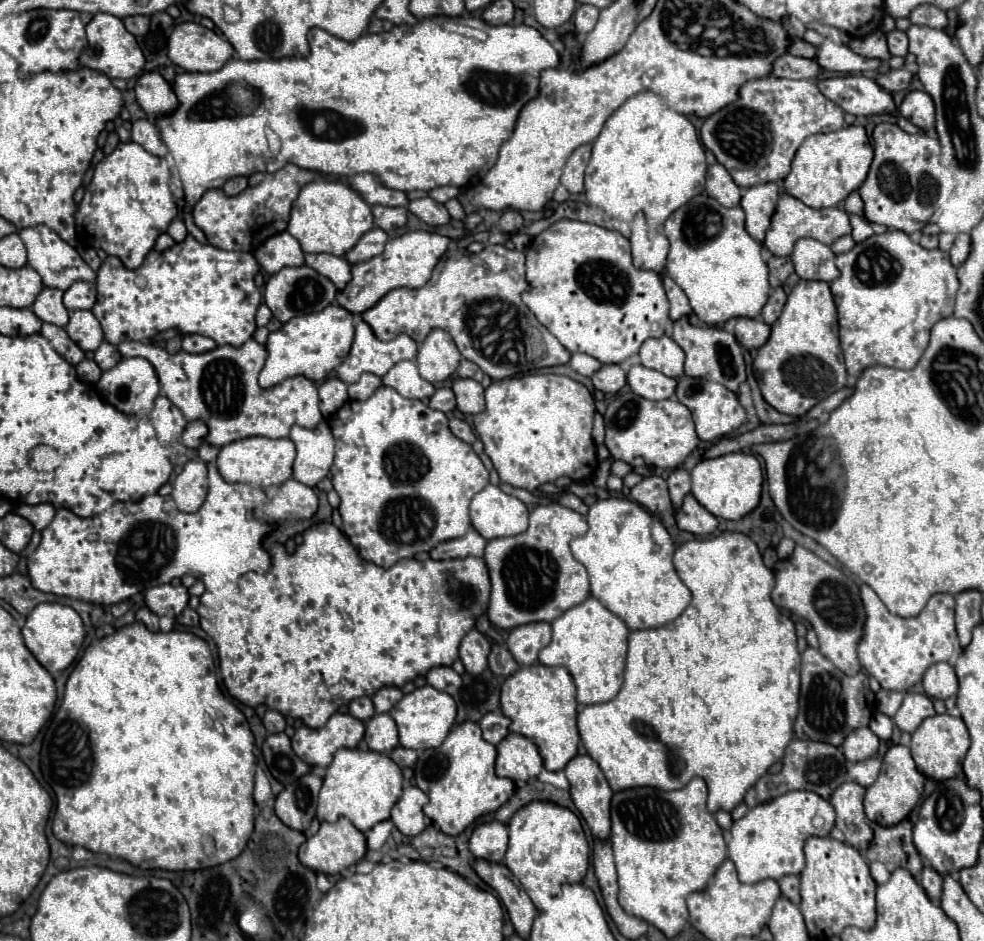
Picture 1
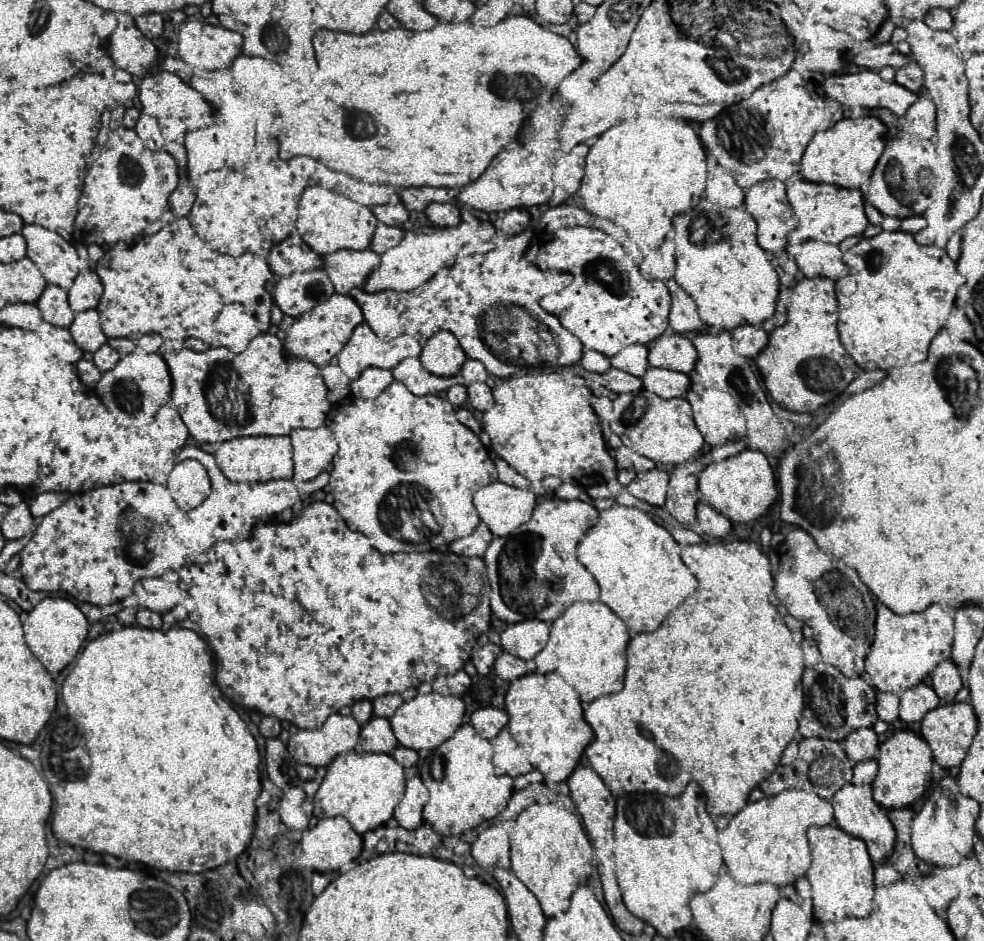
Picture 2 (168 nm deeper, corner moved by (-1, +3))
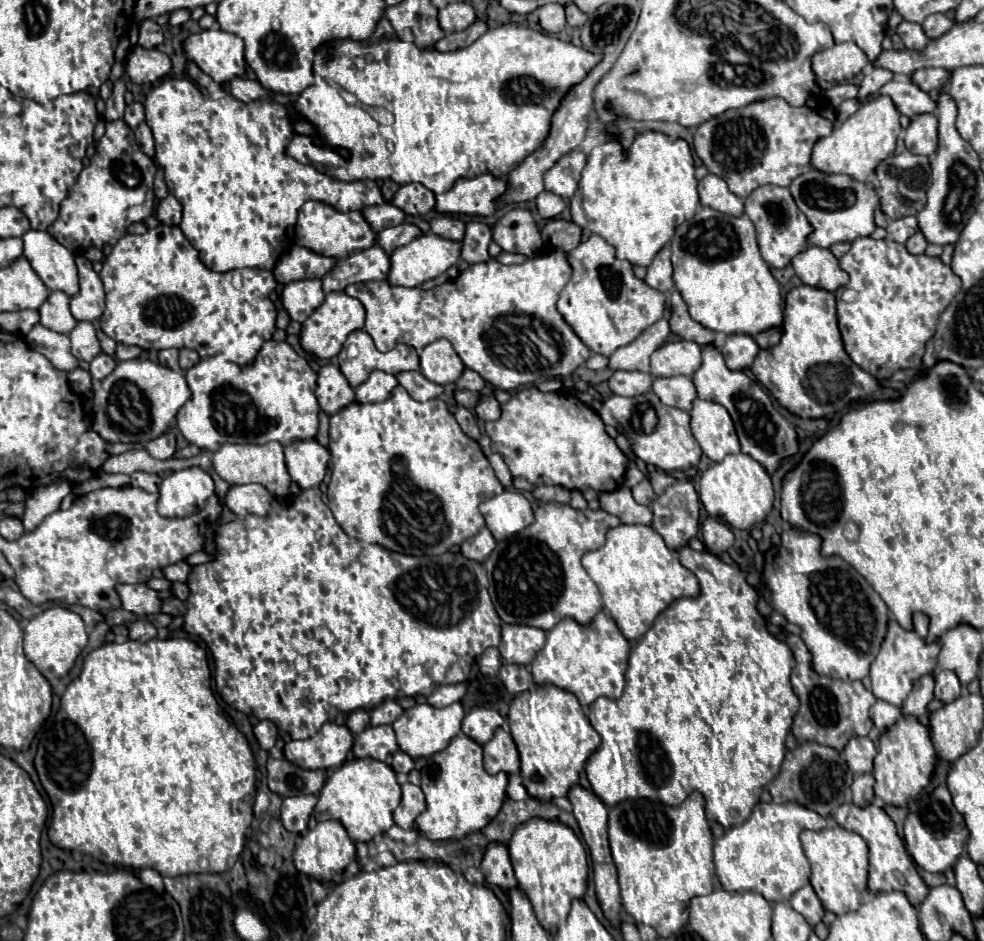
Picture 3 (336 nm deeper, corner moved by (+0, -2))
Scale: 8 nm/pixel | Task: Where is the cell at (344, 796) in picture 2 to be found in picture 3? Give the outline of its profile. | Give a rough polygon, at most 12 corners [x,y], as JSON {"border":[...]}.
{"border":[[374,758],[326,780],[316,820],[354,842],[386,832],[400,804],[396,772]]}

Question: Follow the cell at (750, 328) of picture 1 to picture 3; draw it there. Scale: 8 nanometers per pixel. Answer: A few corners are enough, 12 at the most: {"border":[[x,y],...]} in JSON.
{"border":[[730,334],[722,346],[726,366],[752,366],[760,348],[750,334]]}

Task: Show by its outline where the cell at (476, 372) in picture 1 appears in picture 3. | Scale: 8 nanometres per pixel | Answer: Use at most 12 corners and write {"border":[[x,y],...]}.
{"border":[[466,368],[456,380],[460,390],[480,392],[486,386],[478,372]]}

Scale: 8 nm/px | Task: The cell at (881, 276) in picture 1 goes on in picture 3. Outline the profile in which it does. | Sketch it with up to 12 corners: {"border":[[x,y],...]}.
{"border":[[890,238],[854,240],[836,300],[852,362],[918,368],[962,280]]}

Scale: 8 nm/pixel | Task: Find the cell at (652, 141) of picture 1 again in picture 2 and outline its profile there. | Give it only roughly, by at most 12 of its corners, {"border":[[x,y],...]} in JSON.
{"border":[[621,119],[579,195],[645,251],[697,205],[705,147],[683,119]]}

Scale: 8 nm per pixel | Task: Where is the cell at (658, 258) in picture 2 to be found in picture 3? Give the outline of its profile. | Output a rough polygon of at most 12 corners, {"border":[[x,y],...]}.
{"border":[[666,244],[648,266],[644,282],[672,292],[670,246]]}

